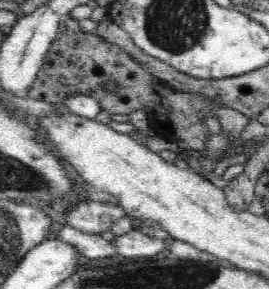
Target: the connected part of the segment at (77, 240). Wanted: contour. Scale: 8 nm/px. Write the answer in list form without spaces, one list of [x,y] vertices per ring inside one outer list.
[[[65,224],[58,229],[57,238],[73,245],[82,256],[90,260],[120,256],[120,254],[116,254],[111,241],[105,240],[100,234],[84,233],[70,224]]]

